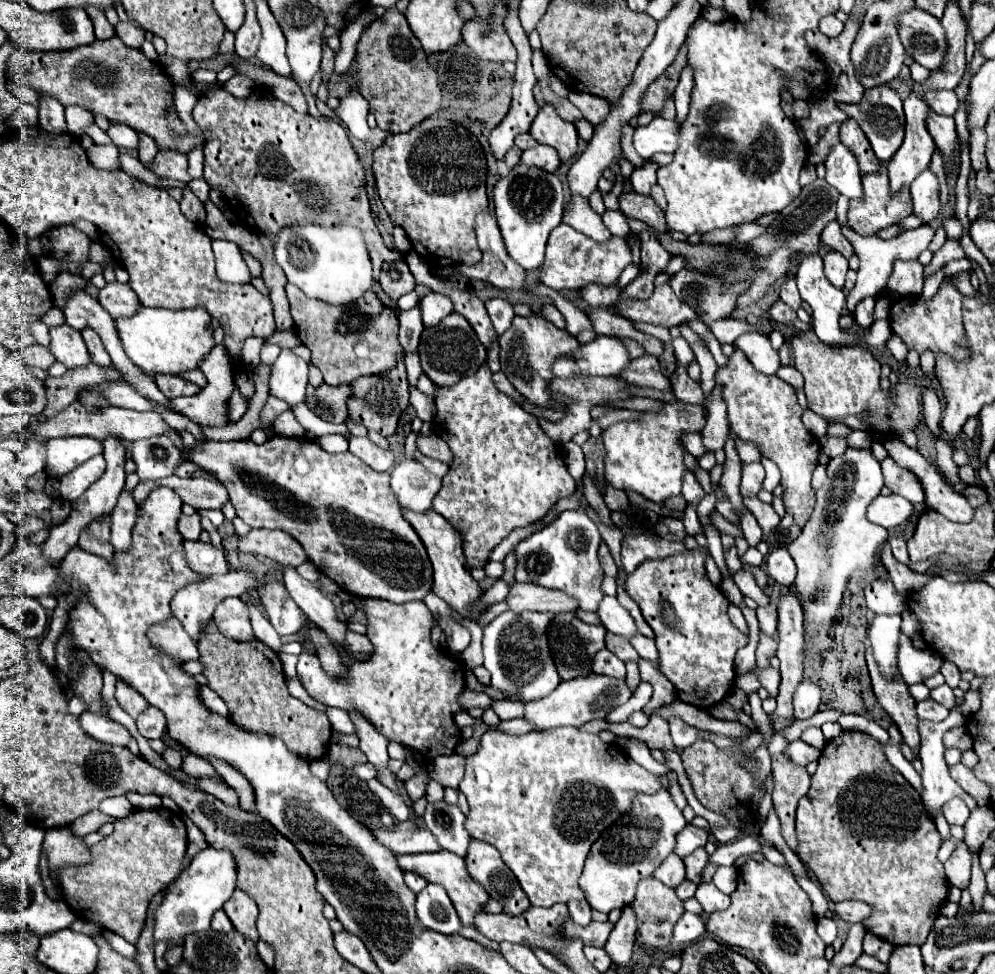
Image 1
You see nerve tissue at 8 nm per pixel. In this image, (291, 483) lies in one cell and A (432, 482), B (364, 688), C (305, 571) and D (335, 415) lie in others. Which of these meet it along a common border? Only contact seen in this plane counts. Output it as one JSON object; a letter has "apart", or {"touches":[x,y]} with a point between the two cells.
{"A":{"touches":[394,492]},"B":{"touches":[379,597]},"C":{"touches":[314,566]},"D":"apart"}

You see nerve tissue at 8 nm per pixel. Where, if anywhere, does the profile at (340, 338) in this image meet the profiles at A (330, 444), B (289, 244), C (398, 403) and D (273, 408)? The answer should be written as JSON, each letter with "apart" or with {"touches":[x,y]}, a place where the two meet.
{"A":"apart","B":{"touches":[323,301]},"C":{"touches":[376,373]},"D":"apart"}

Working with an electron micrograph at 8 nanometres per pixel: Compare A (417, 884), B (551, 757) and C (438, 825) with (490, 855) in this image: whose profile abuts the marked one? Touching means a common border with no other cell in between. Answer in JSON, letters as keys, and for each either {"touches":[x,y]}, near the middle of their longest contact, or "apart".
{"A":"apart","B":{"touches":[506,865]},"C":{"touches":[467,848]}}

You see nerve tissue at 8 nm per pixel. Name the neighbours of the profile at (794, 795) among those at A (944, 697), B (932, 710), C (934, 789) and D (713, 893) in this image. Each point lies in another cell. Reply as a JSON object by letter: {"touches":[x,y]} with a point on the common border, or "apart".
{"A":"apart","B":"apart","C":"apart","D":"apart"}

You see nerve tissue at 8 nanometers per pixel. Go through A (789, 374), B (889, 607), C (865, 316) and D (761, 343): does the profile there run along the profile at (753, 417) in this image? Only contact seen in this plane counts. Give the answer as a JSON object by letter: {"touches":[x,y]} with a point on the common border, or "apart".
{"A":{"touches":[786,382]},"B":"apart","C":"apart","D":{"touches":[753,365]}}

